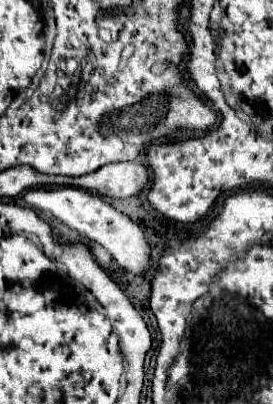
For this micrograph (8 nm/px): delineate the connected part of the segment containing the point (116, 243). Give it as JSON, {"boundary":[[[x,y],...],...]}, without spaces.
{"boundary":[[[63,186],[63,188],[55,188],[55,190],[43,190],[43,188],[29,190],[29,192],[25,192],[23,200],[27,202],[29,208],[51,212],[57,220],[61,220],[69,228],[77,230],[81,236],[89,238],[91,242],[101,244],[119,262],[119,266],[123,266],[127,272],[139,274],[147,268],[147,264],[149,264],[149,244],[145,240],[143,230],[137,224],[133,224],[125,214],[117,212],[103,198],[99,198],[99,196],[95,196],[87,190]]]}

